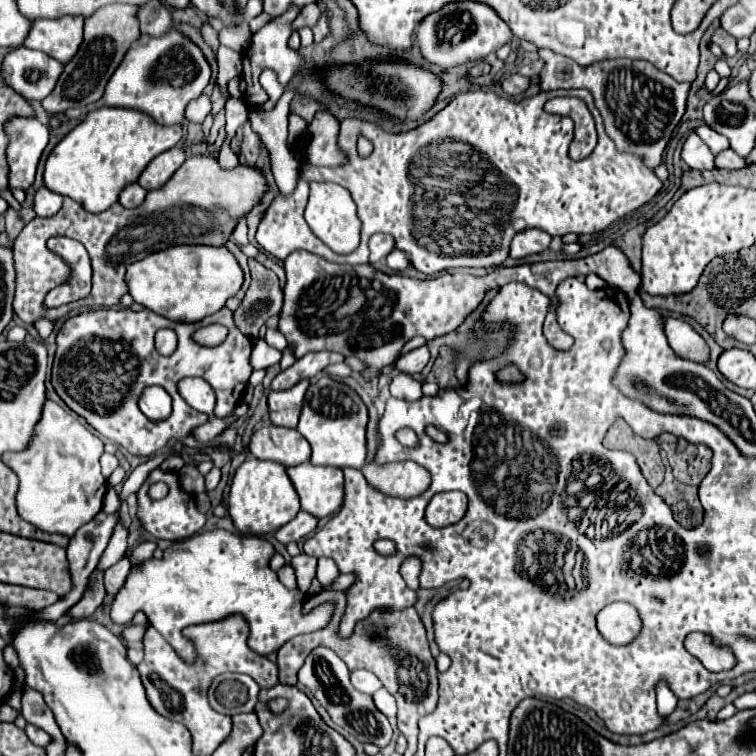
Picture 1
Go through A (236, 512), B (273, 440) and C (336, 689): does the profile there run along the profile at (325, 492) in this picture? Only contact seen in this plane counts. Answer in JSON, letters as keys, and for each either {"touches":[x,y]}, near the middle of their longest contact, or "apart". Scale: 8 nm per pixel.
{"A":{"touches":[293,487]},"B":{"touches":[297,464]},"C":"apart"}

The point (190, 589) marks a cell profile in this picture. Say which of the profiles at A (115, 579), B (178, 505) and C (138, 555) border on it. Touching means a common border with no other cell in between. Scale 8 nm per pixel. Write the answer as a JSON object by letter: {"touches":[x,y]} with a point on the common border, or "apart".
{"A":{"touches":[124,582]},"B":{"touches":[188,537]},"C":{"touches":[142,560]}}

